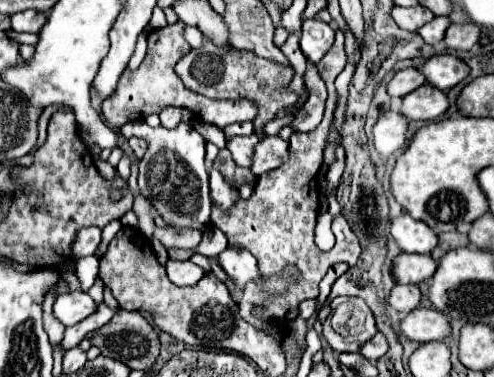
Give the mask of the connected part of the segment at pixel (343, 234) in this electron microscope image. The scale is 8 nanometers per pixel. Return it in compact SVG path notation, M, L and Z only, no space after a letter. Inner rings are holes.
M337 31L331 51L317 63L317 69L329 93L321 125L309 133L291 135L289 159L283 165L279 165L279 169L273 169L271 173L259 177L259 185L255 181L253 195L247 201L237 199L237 203L231 205L229 209L221 209L215 203L211 207L211 225L221 229L229 237L229 247L247 249L249 253L257 257L263 281L279 273L279 269L283 269L287 263L297 265L299 273L303 273L303 281L299 281L299 285L293 285L289 289L289 295L283 297L283 301L277 301L275 305L269 305L271 301L265 301L259 285L253 282L247 283L242 299L238 303L241 317L247 323L251 323L255 329L265 331L267 325L277 327L275 341L281 345L289 343L289 323L299 315L299 309L297 309L299 303L305 299L319 297L319 283L325 277L327 269L335 263L347 263L349 267L353 267L361 255L361 245L359 241L349 241L349 223L341 215L337 215L331 225L335 239L337 239L331 251L321 251L313 241L315 239L315 219L319 213L319 183L315 181L315 175L321 167L329 123L333 121L335 99L337 99L333 81L341 73L345 63L347 63L347 55L343 49L343 31ZM257 307L261 307L261 317L255 315Z

